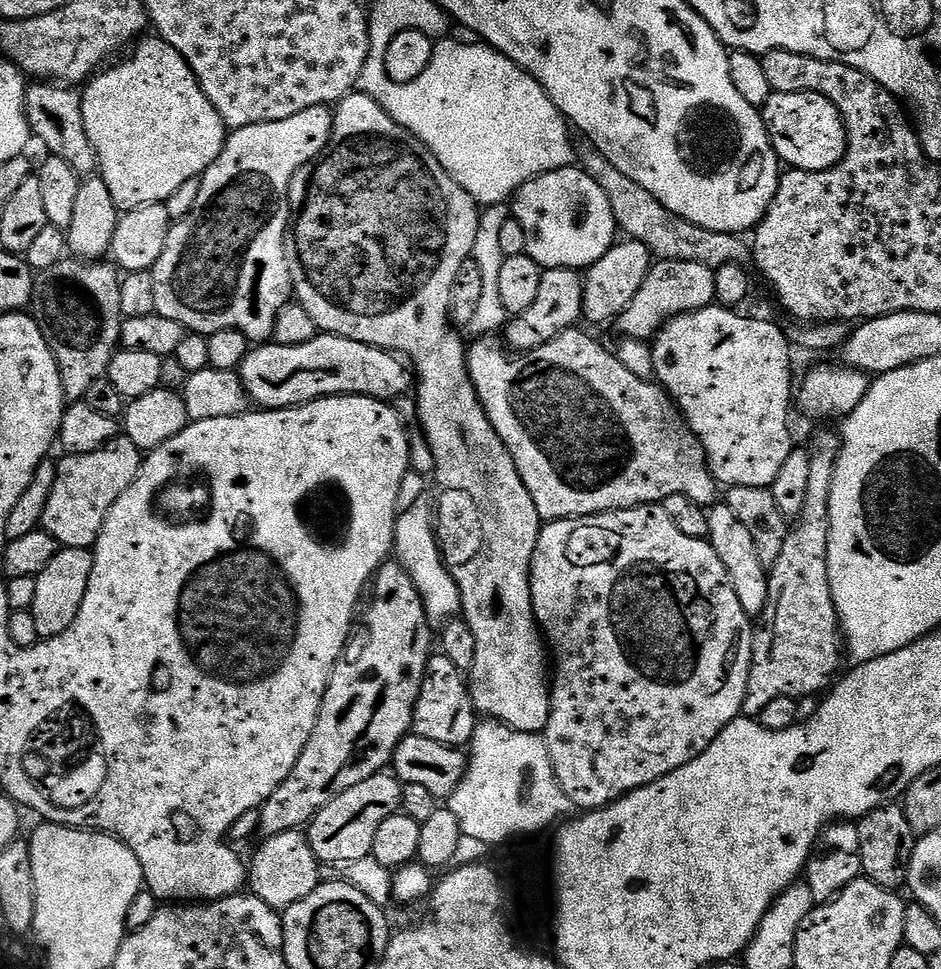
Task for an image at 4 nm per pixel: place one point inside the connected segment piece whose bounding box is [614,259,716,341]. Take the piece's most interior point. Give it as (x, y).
(671, 288)

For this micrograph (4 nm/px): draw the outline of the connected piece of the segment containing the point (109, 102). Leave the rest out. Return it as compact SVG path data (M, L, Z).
M148 34L131 52L132 57L125 64L105 67L87 81L80 92L82 122L86 126L86 138L90 138L90 146L96 151L98 174L106 182L110 198L114 198L114 206L121 213L147 204L162 204L178 186L203 176L218 154L222 154L226 139L224 120L201 90L200 80L190 70L186 58L182 58L174 46L155 34Z

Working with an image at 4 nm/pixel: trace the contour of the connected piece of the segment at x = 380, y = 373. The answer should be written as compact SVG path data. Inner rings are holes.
M317 334L312 340L301 345L280 345L275 342L264 342L253 347L248 357L241 362L238 375L244 384L244 391L253 405L264 410L277 408L297 408L299 404L309 404L312 400L320 400L324 396L369 396L375 400L396 402L404 391L411 389L414 376L406 367L399 355L387 352L385 348L375 348L362 342L354 342L350 338Z

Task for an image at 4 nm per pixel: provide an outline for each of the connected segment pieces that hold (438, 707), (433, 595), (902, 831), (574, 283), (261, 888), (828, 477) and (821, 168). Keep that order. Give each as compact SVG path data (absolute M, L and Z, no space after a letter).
M442 654L429 656L416 709L412 715L412 732L422 738L431 738L434 742L442 742L451 748L463 749L471 744L477 723L478 713L472 695L468 693L465 673Z
M427 495L418 498L410 509L397 515L393 549L397 563L410 574L411 581L423 600L429 623L442 626L455 619L462 610L461 591L440 555L439 541L435 535L434 506Z
M889 802L881 808L870 810L870 814L860 817L856 829L863 879L891 892L900 892L908 883L910 858L914 854L918 839L918 834L910 826L903 807L899 803Z
M546 268L542 274L542 286L534 302L522 314L511 317L502 336L517 353L529 352L562 334L567 328L575 328L583 317L584 276L574 268Z
M297 830L295 832L287 832L286 834L278 834L277 836L269 836L263 841L263 843L264 845L262 845L261 848L257 850L256 857L253 858L252 864L250 860L250 867L247 869L246 872L246 880L247 883L250 885L251 895L262 898L262 902L266 902L266 906L270 906L271 908L277 910L289 908L290 906L294 906L294 902L302 902L302 898L306 898L306 894L310 894L316 887L319 886L319 884L321 884L322 875L320 876L320 871L322 871L322 865L320 861L317 860L316 855L314 854L314 850L310 846L307 835L305 835L303 831Z
M816 432L812 436L812 444L810 443L808 448L810 478L806 489L806 503L802 505L799 520L789 527L786 546L782 546L782 555L778 557L778 562L774 562L774 566L769 571L768 601L754 628L752 669L748 679L748 693L744 699L743 715L745 717L759 717L763 708L768 703L774 702L774 698L791 698L799 701L801 698L815 697L817 695L815 692L823 693L833 683L837 673L841 671L842 633L828 577L830 490L836 473L836 457L841 443L841 437L837 433L835 436L832 432Z
M773 92L772 96L762 109L764 118L764 129L768 131L768 137L776 156L781 165L797 172L825 172L840 163L844 153L848 151L848 131L844 129L844 119L840 111L822 94L813 92Z

